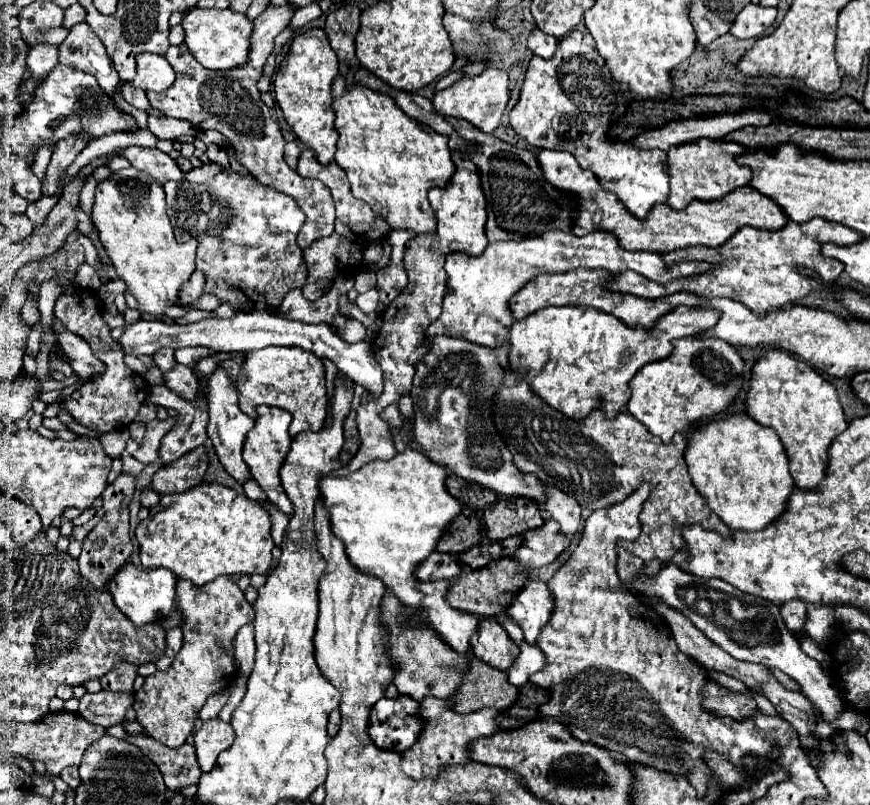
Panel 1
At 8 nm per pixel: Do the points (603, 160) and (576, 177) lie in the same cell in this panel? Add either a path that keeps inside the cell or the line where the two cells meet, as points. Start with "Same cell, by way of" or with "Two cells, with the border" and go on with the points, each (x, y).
Two cells, with the border (560, 151), (571, 153), (580, 164), (580, 167), (592, 171), (598, 178), (600, 185), (603, 185), (604, 189), (615, 193), (628, 210)

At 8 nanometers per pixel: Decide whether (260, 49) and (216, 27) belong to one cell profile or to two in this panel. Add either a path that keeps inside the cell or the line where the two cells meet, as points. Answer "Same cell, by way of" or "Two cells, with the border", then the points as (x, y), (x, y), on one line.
Two cells, with the border (213, 70), (230, 70), (241, 67), (242, 65), (246, 64), (246, 61), (248, 61), (248, 55), (251, 45), (251, 36), (254, 32), (253, 20)

